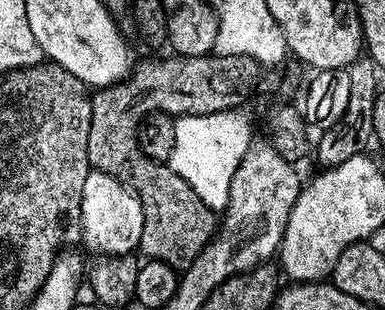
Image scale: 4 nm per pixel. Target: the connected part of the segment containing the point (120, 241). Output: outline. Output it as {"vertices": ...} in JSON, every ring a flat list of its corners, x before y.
{"vertices":[[91,171,87,175,87,183,83,183,81,192,81,241,89,249,94,249,94,254,107,257,124,257,132,254,138,248,140,236,144,227,143,207,136,193,132,193,126,185,120,185,111,175]]}

